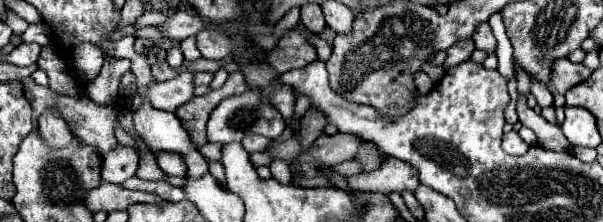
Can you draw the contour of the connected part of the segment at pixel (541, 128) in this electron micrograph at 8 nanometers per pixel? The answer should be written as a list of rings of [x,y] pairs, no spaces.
[[[519,94],[517,98],[517,114],[519,114],[519,122],[527,128],[531,128],[537,138],[539,138],[539,144],[547,150],[571,150],[571,144],[569,140],[563,136],[561,128],[557,124],[551,124],[547,122],[543,116],[535,114],[533,108],[527,106],[527,98],[525,94]]]

